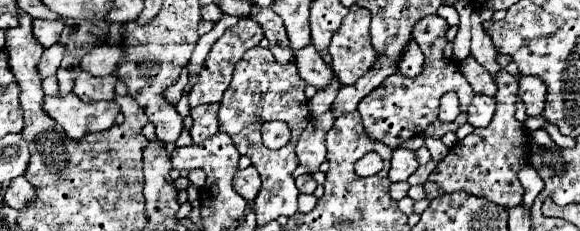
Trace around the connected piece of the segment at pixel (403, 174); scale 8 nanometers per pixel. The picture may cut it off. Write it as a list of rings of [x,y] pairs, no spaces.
[[[397,148],[393,150],[393,158],[391,158],[391,170],[389,170],[389,180],[391,182],[401,182],[407,180],[415,170],[419,168],[417,156],[413,150],[409,148]]]

